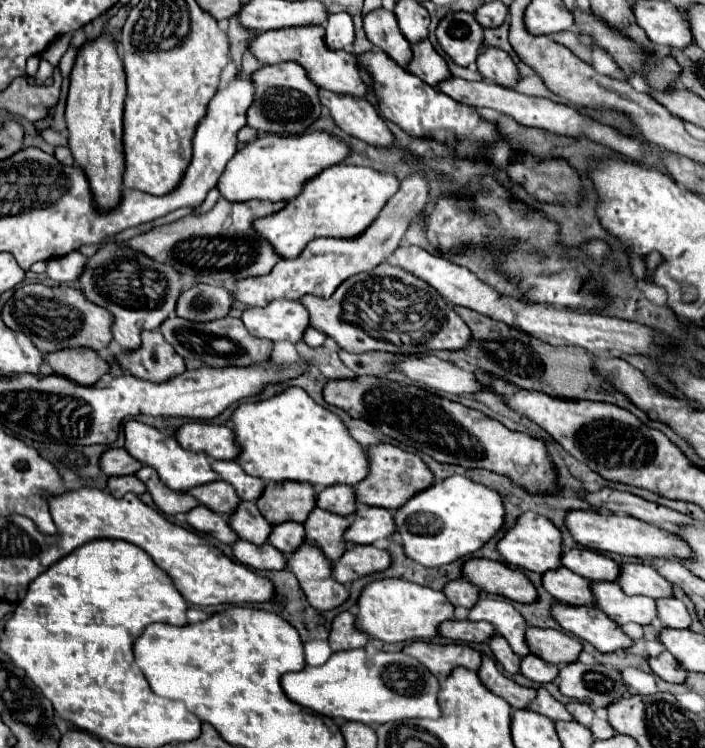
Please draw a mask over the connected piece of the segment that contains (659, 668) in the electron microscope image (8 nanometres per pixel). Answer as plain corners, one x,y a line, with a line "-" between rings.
663,651
657,657
649,657
649,665
655,675
659,675
661,679
665,679
669,683
683,683
687,677
687,671
681,669
677,659
673,659
673,655
669,651

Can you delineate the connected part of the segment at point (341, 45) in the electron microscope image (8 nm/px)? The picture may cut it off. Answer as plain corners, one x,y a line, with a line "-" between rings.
345,13
329,15
327,19
327,45
331,49
349,49
353,45
355,33
353,33
353,21

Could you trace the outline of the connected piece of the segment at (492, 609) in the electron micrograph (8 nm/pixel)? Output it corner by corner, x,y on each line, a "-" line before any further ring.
481,597
469,611
467,619
489,621
495,627
495,631
509,641
513,653
517,653
519,657
529,653
529,647
525,645
525,629
527,629
525,619
509,601

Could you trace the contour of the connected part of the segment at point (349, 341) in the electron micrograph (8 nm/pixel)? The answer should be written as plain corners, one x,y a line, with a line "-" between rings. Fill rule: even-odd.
389,263
345,279
329,299
305,295
301,303
309,311
311,327
323,331
349,353
377,349
415,355
433,349
461,349
469,341
469,327
433,287

